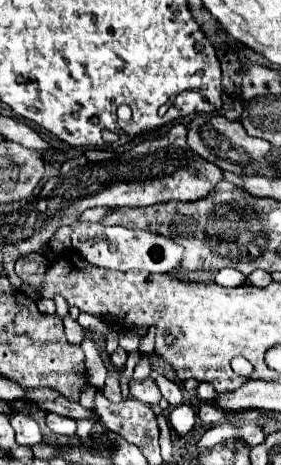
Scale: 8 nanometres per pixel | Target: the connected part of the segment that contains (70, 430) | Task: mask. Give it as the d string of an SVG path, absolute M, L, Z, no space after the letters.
M49 412L47 414L47 426L51 428L51 432L55 434L63 434L63 436L75 436L75 420L67 418L67 416L59 416Z

